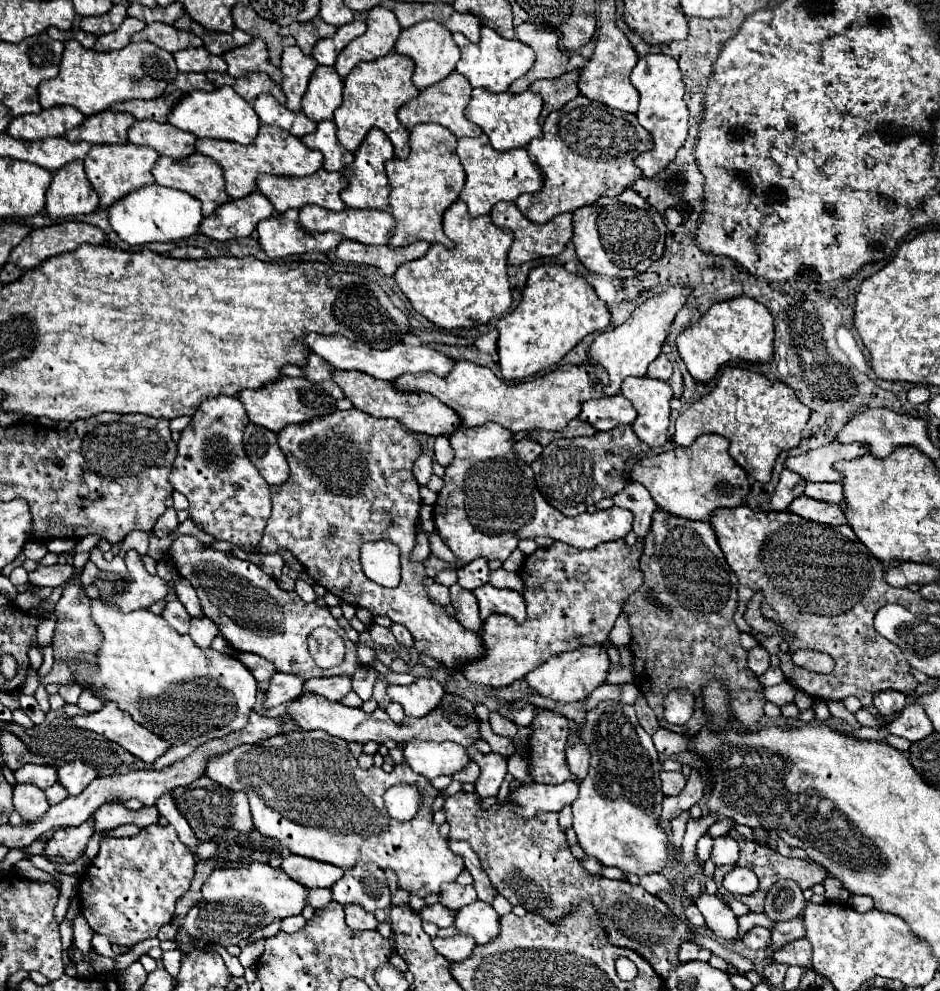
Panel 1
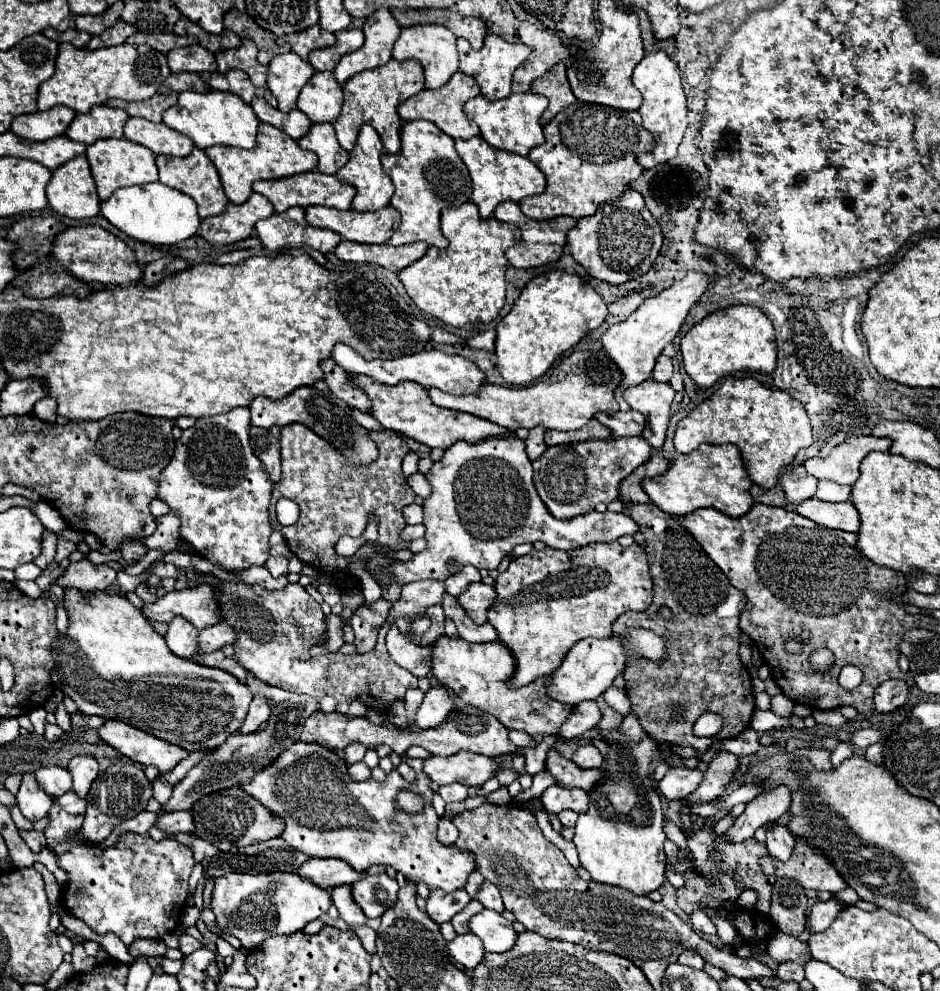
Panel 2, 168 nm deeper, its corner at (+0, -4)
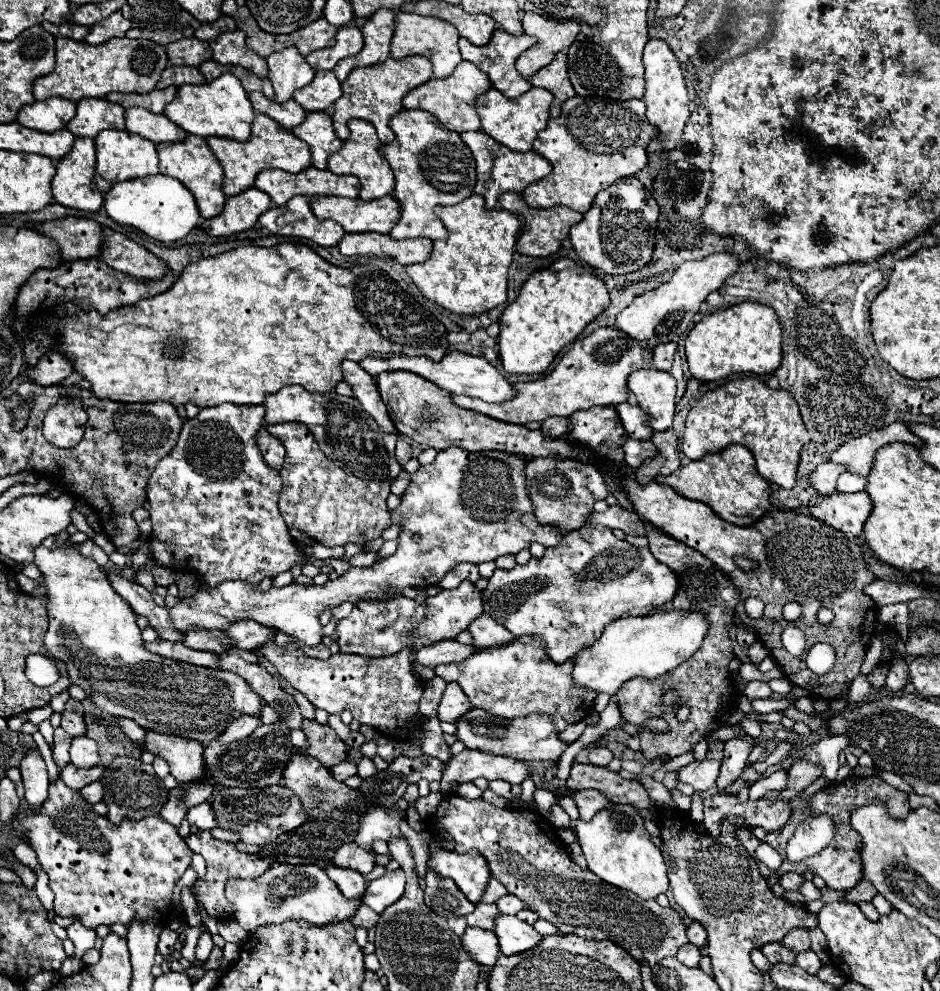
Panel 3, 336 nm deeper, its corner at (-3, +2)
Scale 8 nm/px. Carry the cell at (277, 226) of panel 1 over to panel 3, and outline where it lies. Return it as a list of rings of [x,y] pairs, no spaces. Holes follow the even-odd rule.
[[[294,196],[288,204],[270,208],[260,216],[260,224],[276,236],[306,238],[320,246],[336,246],[346,234],[338,222],[316,218],[304,196]]]

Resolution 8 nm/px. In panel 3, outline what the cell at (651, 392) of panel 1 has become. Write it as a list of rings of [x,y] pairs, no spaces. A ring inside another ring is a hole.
[[[636,370],[628,376],[628,388],[636,394],[638,406],[648,414],[652,430],[668,430],[674,418],[676,380],[664,370]]]

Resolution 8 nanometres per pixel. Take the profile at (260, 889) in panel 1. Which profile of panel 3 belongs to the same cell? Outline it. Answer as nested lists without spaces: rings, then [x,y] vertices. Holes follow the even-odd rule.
[[[274,864],[256,880],[228,880],[226,896],[236,908],[236,922],[246,932],[254,932],[264,924],[280,924],[288,918],[304,918],[314,926],[338,924],[350,920],[362,906],[362,896],[346,900],[340,888],[316,864]]]

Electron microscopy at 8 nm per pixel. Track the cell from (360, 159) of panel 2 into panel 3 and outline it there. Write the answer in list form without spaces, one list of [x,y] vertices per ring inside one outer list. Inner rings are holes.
[[[350,120],[348,128],[350,128],[350,138],[344,140],[344,146],[328,158],[328,170],[332,170],[334,174],[356,176],[360,180],[360,198],[362,200],[376,200],[376,198],[390,194],[394,190],[394,174],[392,174],[390,164],[378,152],[380,140],[376,136],[376,130],[366,120]]]

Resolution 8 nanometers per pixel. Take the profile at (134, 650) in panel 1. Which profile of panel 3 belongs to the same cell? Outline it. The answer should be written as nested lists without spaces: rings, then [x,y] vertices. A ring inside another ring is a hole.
[[[46,546],[34,548],[34,564],[44,576],[46,588],[46,608],[48,608],[48,632],[44,644],[48,652],[68,666],[68,676],[74,684],[82,686],[88,698],[112,716],[122,716],[138,722],[144,730],[154,730],[162,734],[174,734],[182,738],[192,738],[202,744],[216,740],[232,720],[242,714],[258,716],[262,714],[262,698],[236,674],[218,668],[196,668],[190,664],[180,664],[164,656],[150,654],[144,648],[142,632],[136,626],[136,614],[124,604],[124,600],[112,590],[102,568],[92,560],[82,556],[74,548],[58,546],[50,550]]]

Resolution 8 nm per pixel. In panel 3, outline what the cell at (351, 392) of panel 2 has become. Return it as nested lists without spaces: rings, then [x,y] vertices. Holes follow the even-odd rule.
[[[344,360],[342,372],[344,372],[344,382],[348,382],[354,390],[354,398],[360,400],[364,410],[378,422],[378,426],[386,434],[398,434],[390,416],[388,416],[388,410],[380,398],[376,378],[372,378],[360,364],[350,362],[350,360]]]

